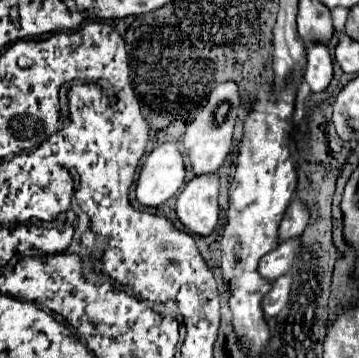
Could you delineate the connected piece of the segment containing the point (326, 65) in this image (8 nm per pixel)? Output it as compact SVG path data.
M309 43L307 45L307 65L303 79L309 83L313 93L323 91L333 77L333 63L325 43Z

